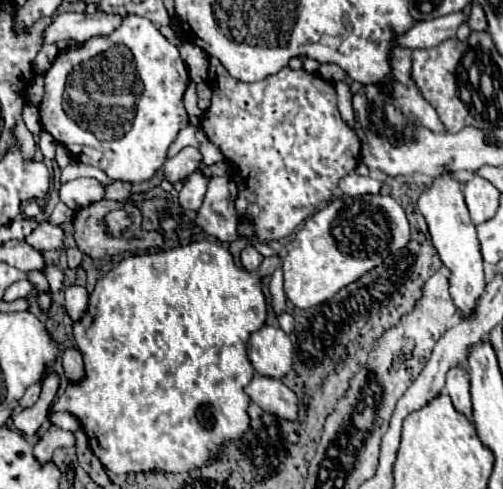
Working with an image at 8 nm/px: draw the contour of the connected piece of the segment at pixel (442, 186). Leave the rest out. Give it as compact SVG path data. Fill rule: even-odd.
M443 173L433 179L433 183L419 195L419 211L423 213L429 233L433 239L433 245L445 263L445 267L451 271L451 295L461 311L461 315L469 315L479 299L479 295L485 289L485 277L483 277L483 257L481 247L477 239L475 225L469 219L469 211L463 199L463 193L459 189L459 181L453 177L453 173Z

